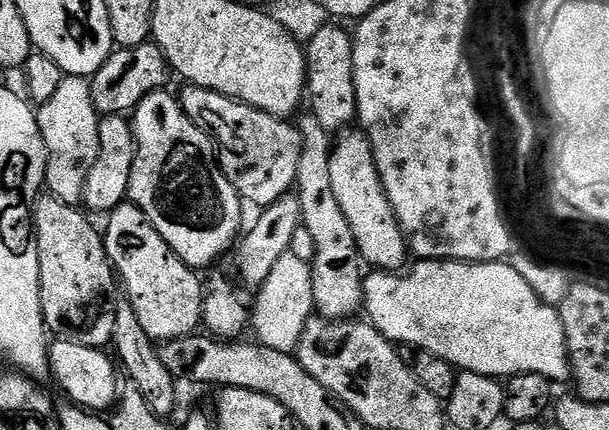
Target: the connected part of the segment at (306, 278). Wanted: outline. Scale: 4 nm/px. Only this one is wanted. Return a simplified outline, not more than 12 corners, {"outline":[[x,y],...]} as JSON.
{"outline":[[284,253],[256,290],[251,333],[292,354],[314,316],[310,262]]}

